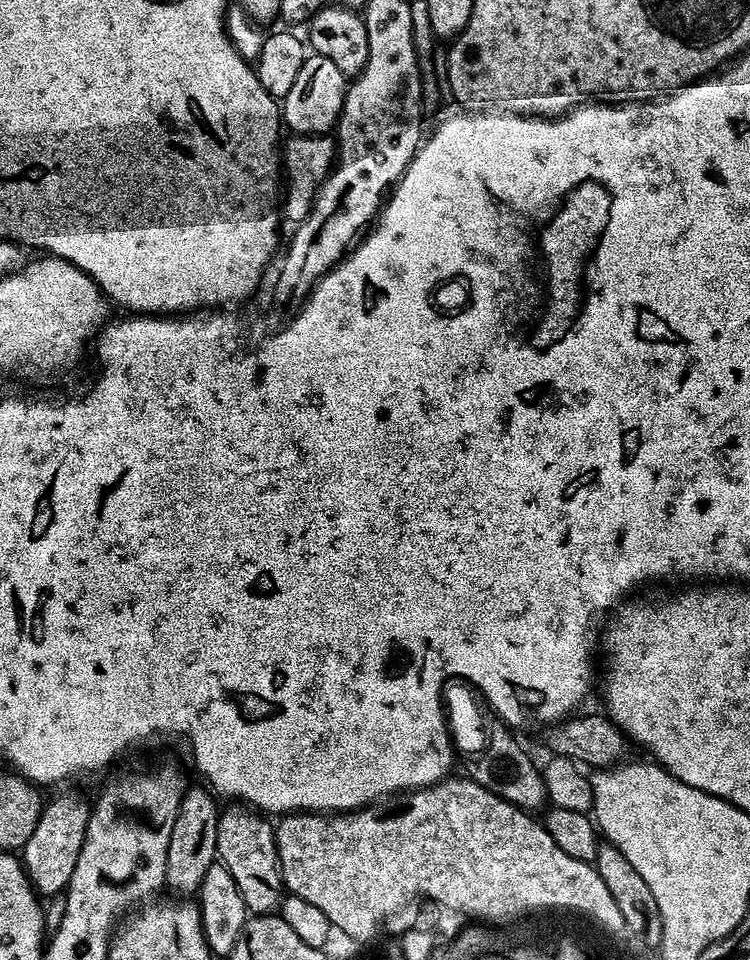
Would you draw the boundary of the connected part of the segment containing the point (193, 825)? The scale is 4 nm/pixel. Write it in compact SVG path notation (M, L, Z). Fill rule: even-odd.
M185 787L178 814L174 818L174 830L170 830L170 846L166 846L166 878L169 893L188 898L200 891L206 870L217 863L216 841L221 809L216 809L217 799L207 787Z

